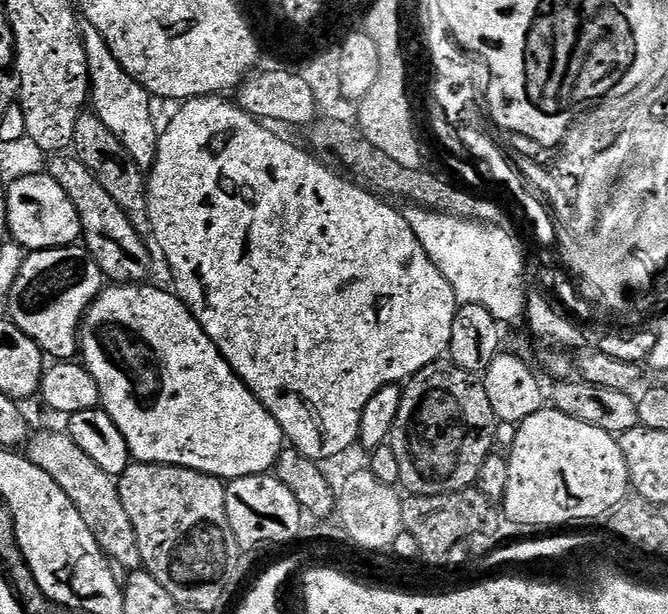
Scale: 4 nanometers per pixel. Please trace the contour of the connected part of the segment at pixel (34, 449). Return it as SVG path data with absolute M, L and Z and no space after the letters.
M44 430L38 433L35 431L29 437L26 455L62 487L63 493L70 498L105 555L122 563L128 572L137 571L141 567L143 553L138 550L137 535L134 534L133 523L122 505L119 483L115 477L99 469L62 430Z

